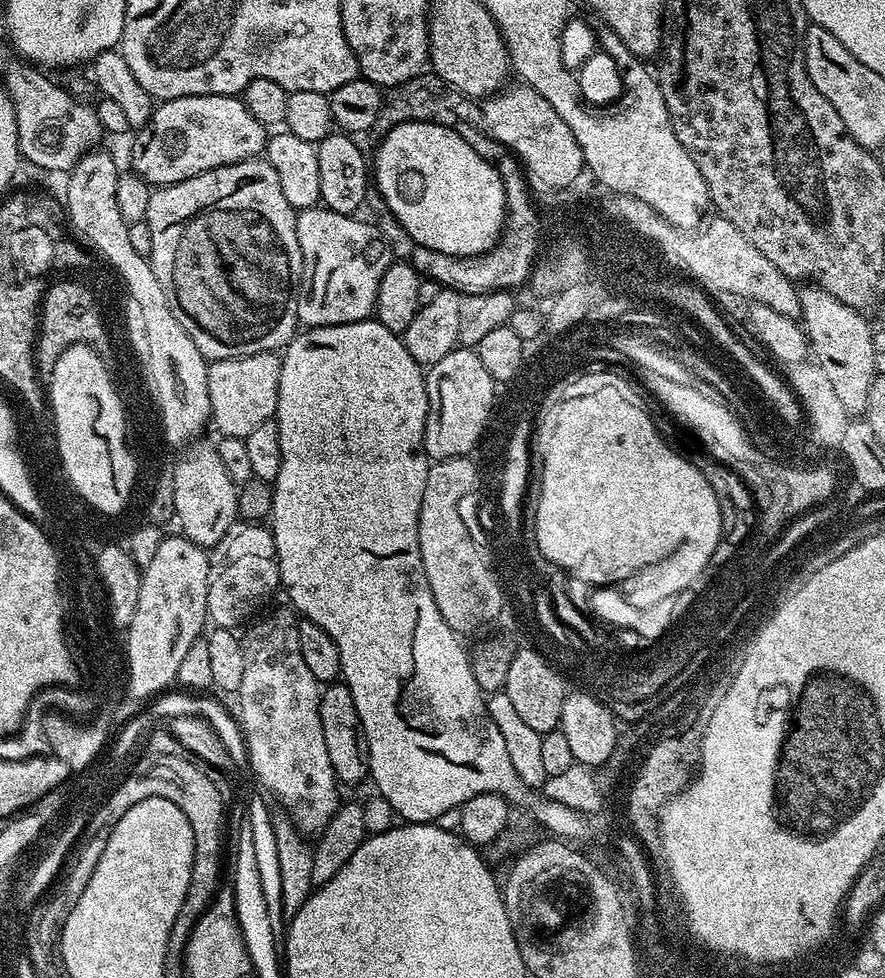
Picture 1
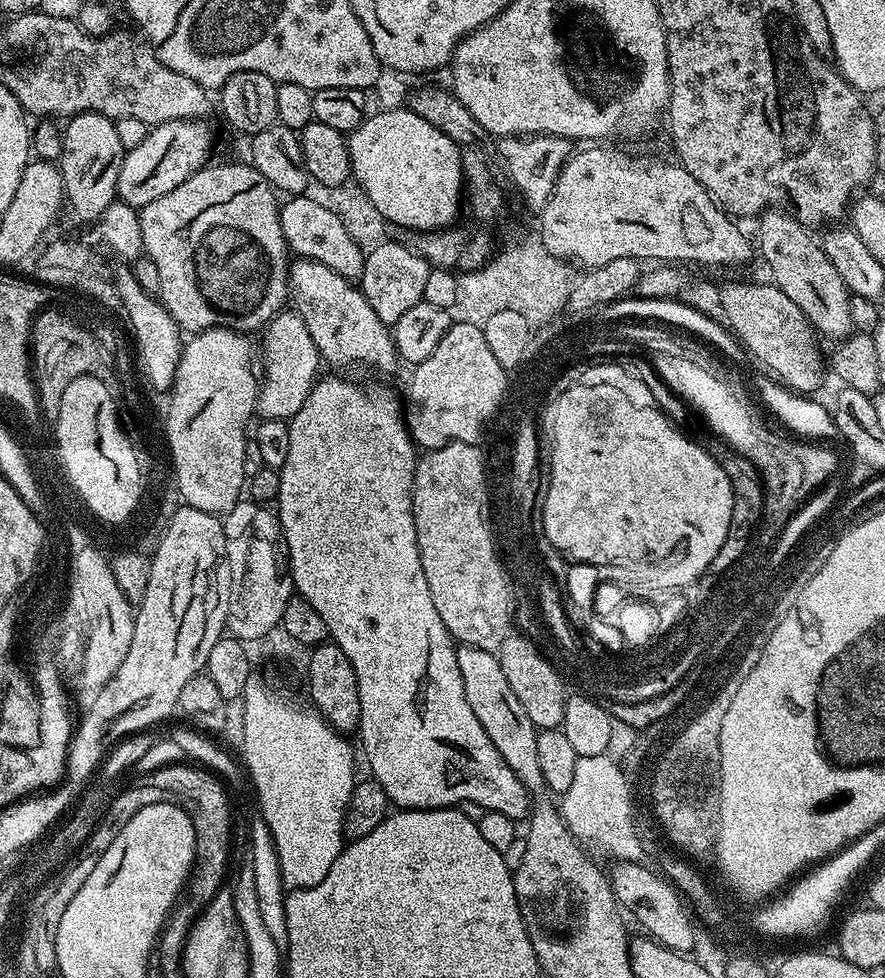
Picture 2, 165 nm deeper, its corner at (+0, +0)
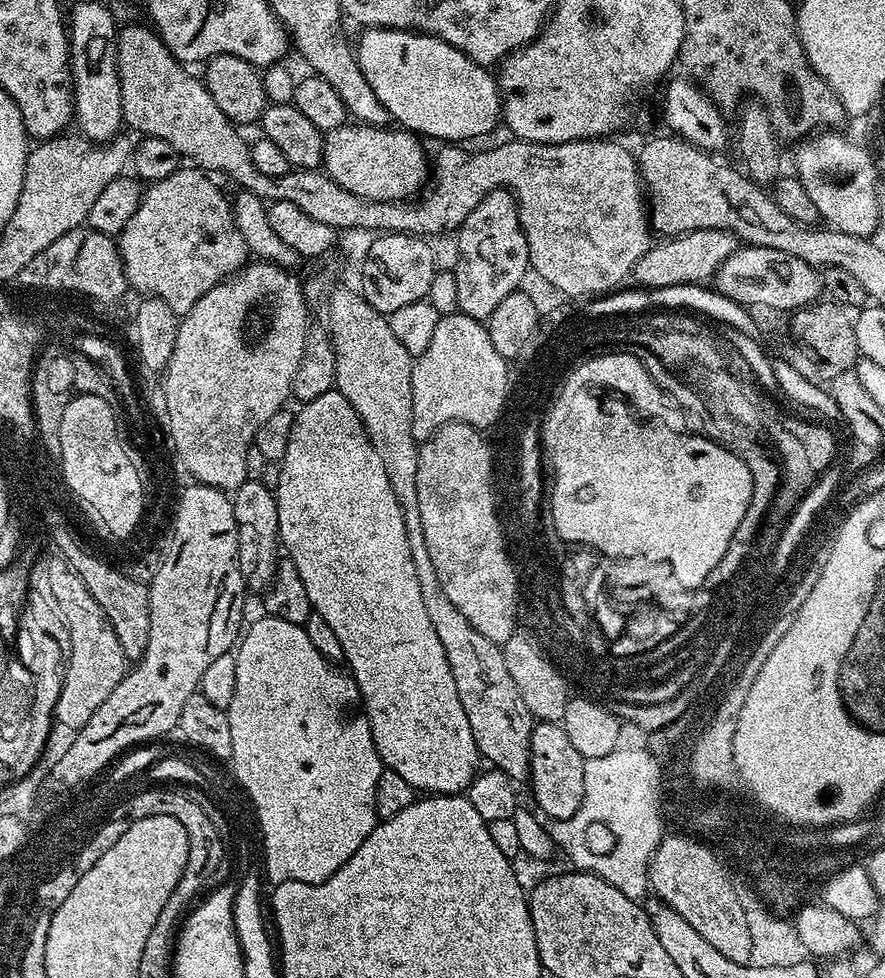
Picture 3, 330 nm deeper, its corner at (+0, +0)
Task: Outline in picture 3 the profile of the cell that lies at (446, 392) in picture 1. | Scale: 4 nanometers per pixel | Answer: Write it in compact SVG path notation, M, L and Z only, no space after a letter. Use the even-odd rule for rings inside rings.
M456 311L448 316L441 316L438 322L438 327L434 330L434 335L430 337L430 346L426 346L426 350L422 350L420 356L415 357L412 365L412 422L418 422L418 420L449 420L449 419L467 419L474 422L482 422L482 420L492 420L493 416L496 416L500 408L500 401L504 400L506 396L505 387L507 385L507 372L509 365L504 360L502 354L498 354L498 350L494 350L494 342L487 327L481 321L470 318L462 311Z

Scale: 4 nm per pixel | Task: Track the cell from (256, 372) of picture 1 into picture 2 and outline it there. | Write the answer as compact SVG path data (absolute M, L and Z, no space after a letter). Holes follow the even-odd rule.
M281 310L273 320L268 321L262 335L264 372L262 368L256 393L256 412L266 420L289 421L294 414L298 414L298 410L302 410L302 402L306 402L321 375L320 351L314 346L314 338L310 338L310 330L306 330L306 322L302 322L295 310Z

